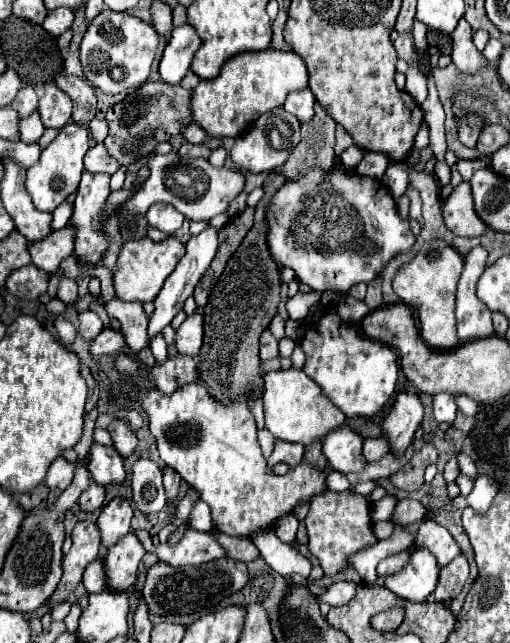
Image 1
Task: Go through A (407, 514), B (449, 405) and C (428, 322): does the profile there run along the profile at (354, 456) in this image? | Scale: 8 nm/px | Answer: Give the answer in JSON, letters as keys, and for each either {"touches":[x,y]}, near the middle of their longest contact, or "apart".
{"A":"apart","B":"apart","C":"apart"}

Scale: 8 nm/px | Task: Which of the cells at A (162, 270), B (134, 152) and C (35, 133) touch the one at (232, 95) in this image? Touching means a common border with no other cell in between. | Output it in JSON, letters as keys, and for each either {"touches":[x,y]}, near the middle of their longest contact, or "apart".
{"A":"apart","B":{"touches":[190,107]},"C":"apart"}

